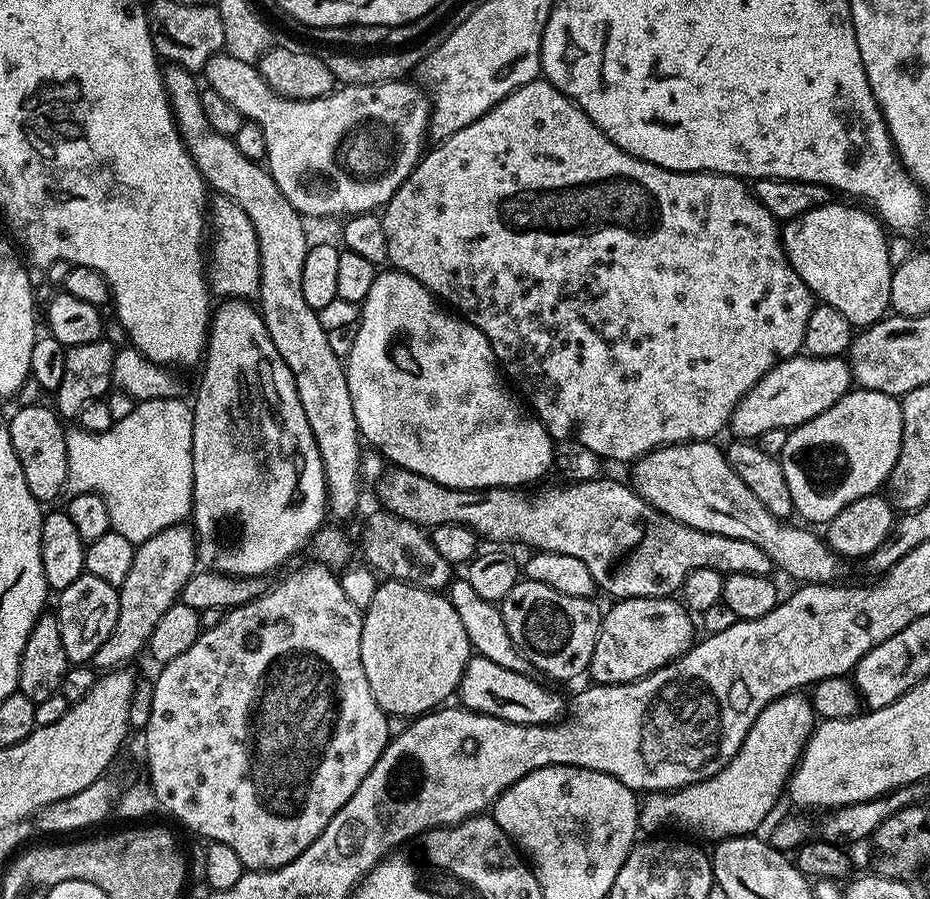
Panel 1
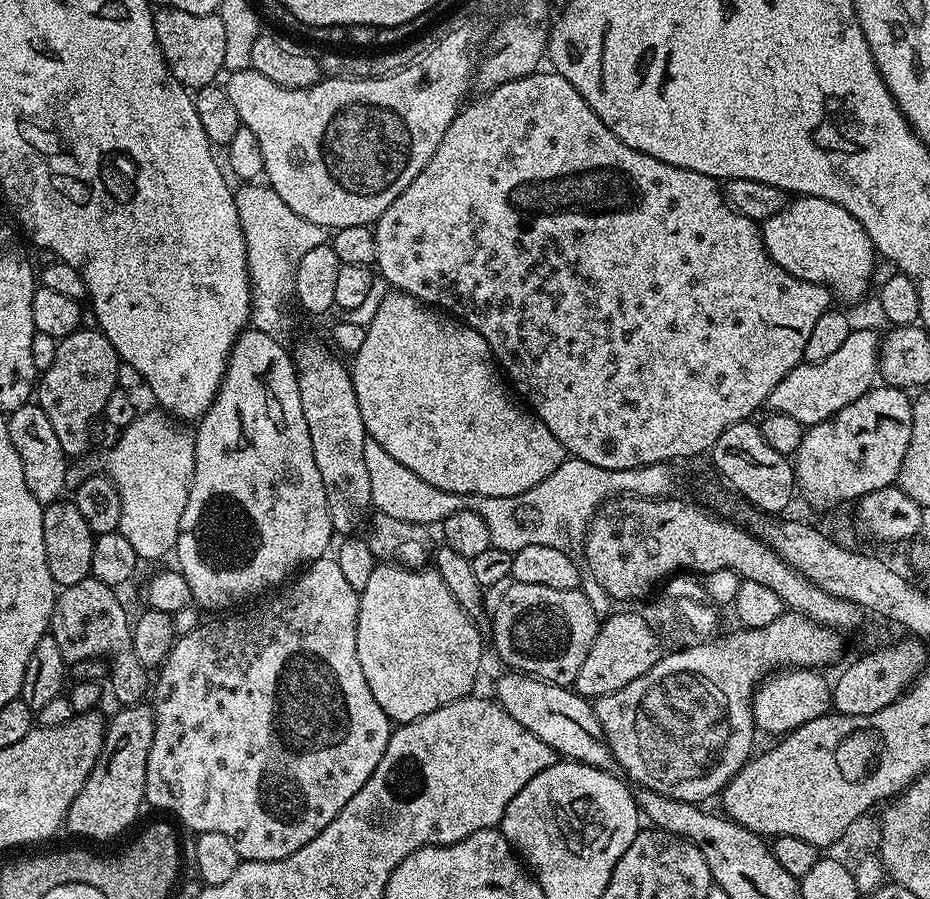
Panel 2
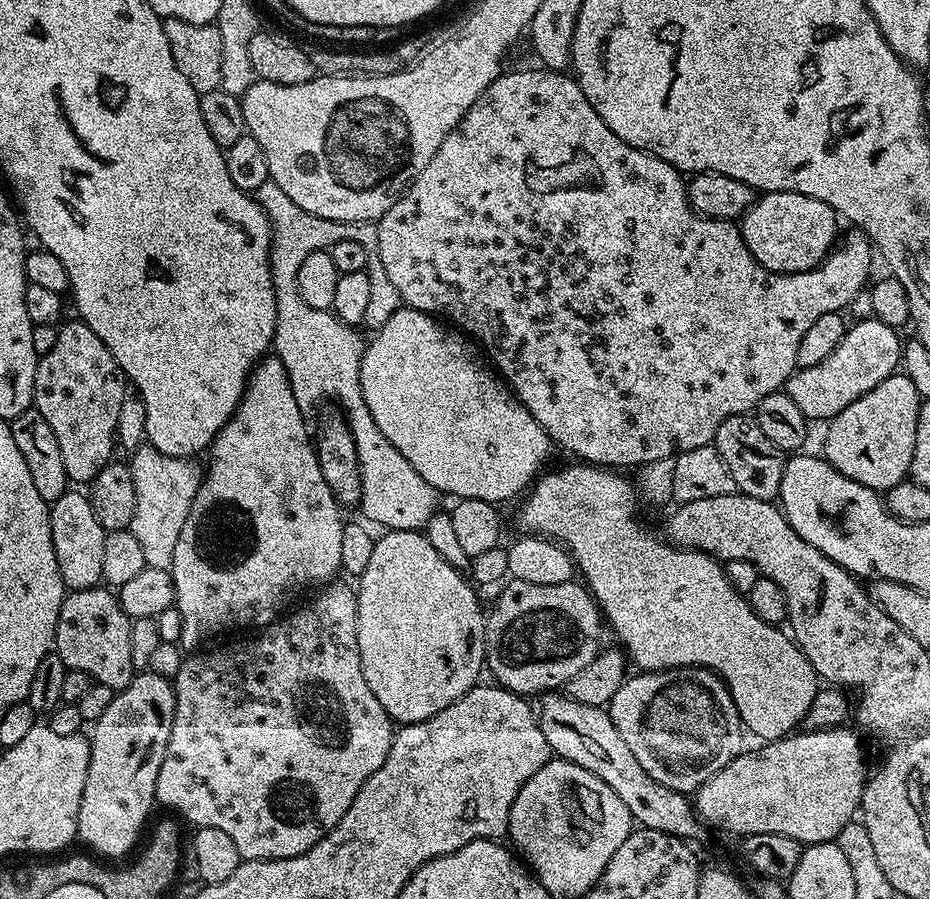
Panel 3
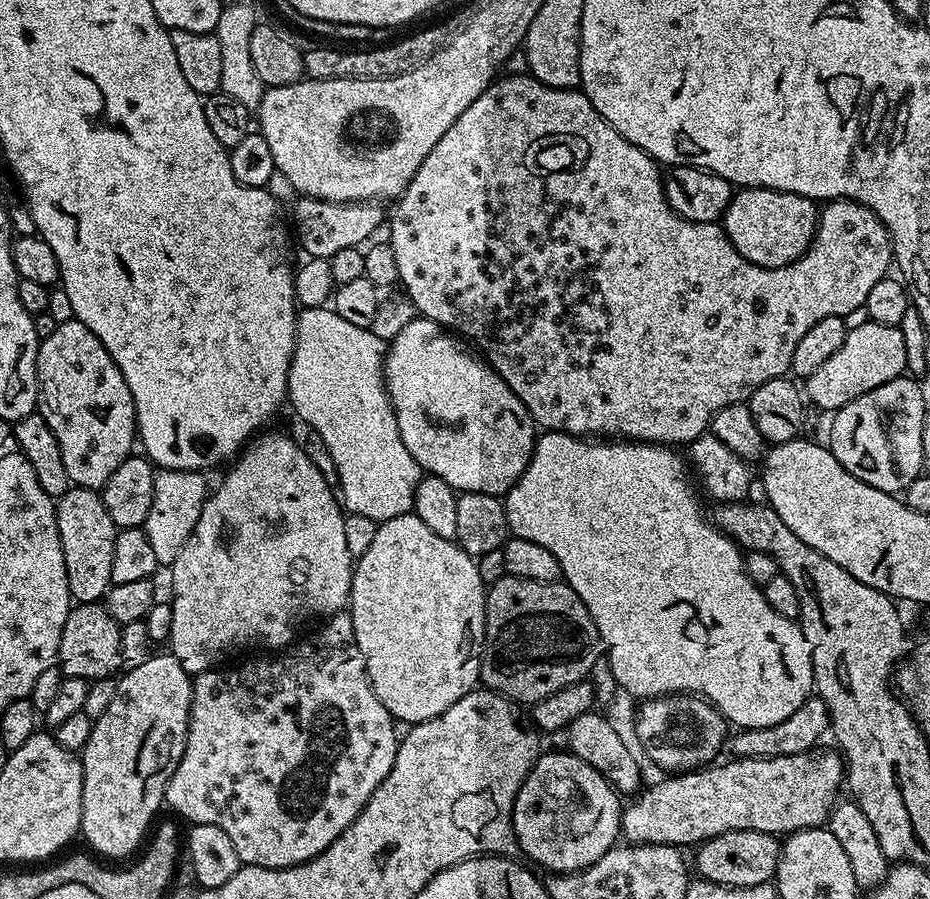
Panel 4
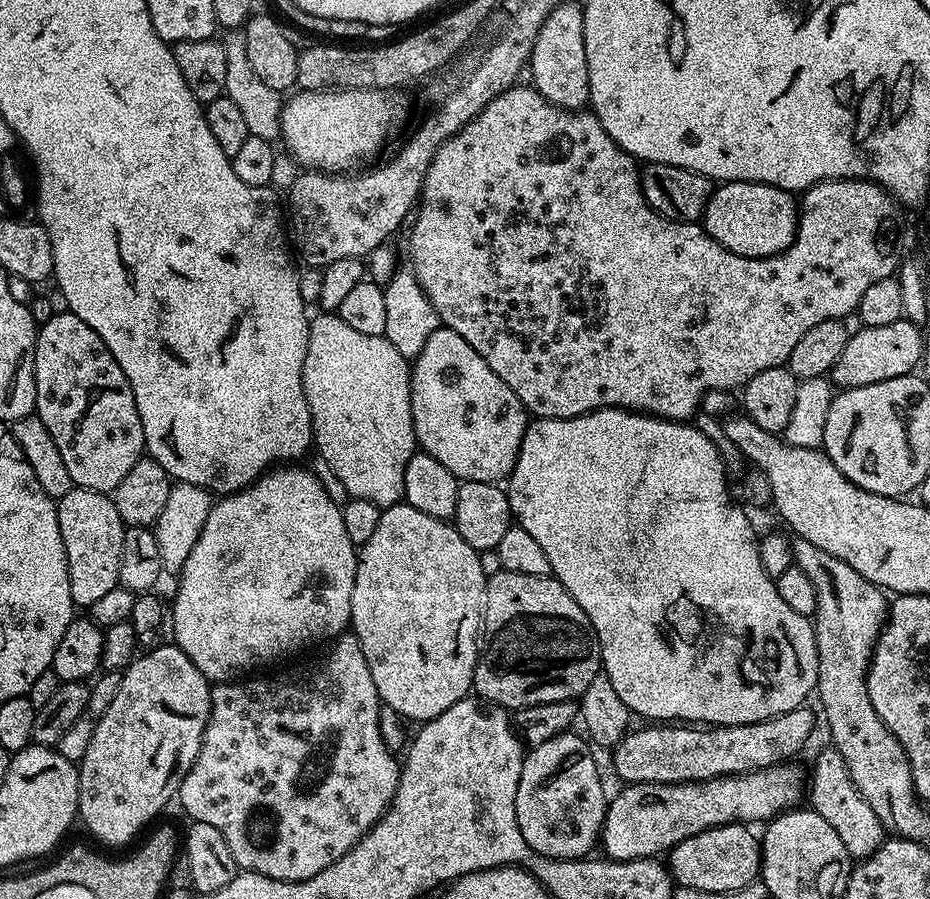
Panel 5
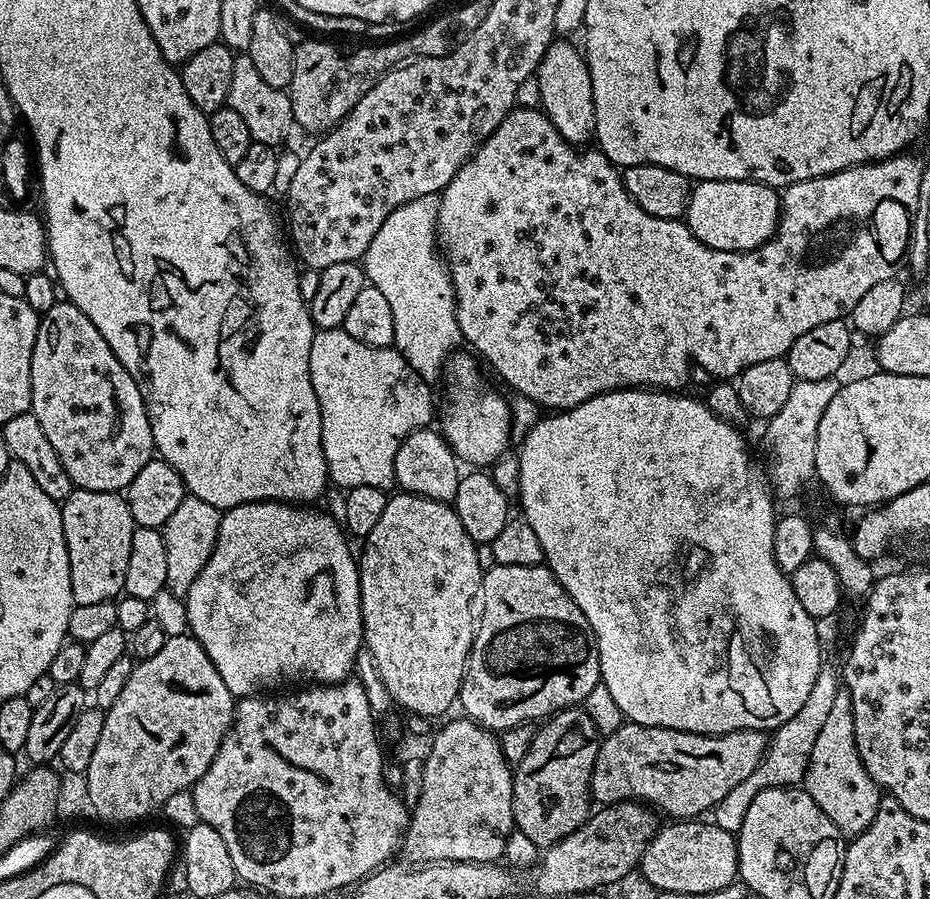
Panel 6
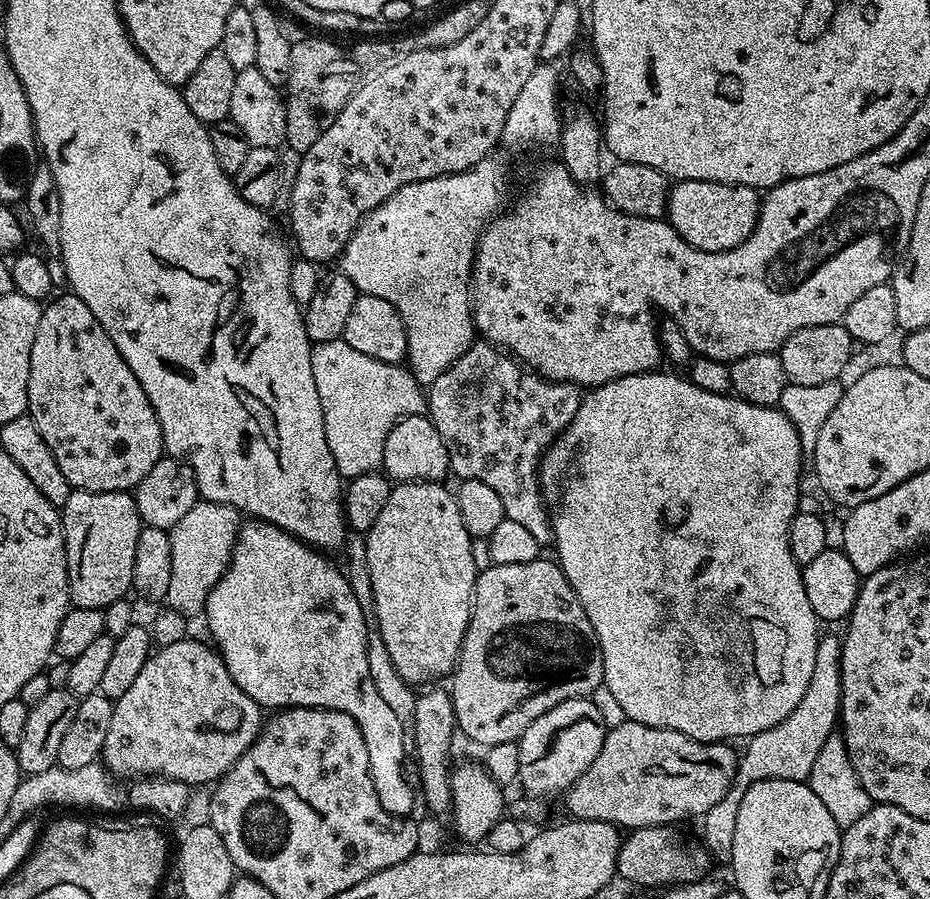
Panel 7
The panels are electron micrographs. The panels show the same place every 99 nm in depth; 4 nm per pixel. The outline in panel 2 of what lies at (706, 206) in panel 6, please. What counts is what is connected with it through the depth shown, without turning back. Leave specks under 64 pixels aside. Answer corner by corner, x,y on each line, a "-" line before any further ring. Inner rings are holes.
796,196
778,214
763,221
762,239
768,257
791,276
806,282
827,285
837,297
860,300
872,284
878,268
878,253
870,234
842,206
826,198
-
840,295
840,296
839,296

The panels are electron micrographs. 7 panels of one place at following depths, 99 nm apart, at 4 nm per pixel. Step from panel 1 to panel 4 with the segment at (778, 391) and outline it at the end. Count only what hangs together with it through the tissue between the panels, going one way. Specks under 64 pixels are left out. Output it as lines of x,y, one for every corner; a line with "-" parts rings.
853,323
836,353
823,366
818,366
814,374
806,377
807,399
811,403
813,400
827,414
835,413
836,409
854,402
854,398
862,398
862,394
870,394
870,390
878,390
878,386
905,375
905,339
900,327
863,323

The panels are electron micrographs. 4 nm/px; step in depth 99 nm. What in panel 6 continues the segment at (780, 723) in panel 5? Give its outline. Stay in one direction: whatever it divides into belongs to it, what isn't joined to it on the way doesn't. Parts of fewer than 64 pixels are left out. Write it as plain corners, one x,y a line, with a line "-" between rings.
625,722
600,741
598,758
594,762
590,778
592,800
600,806
635,800
661,813
664,811
668,818
700,818
711,813
716,804
722,802
722,798
726,798
730,790
734,790
734,786
746,782
746,778
750,778
750,774
758,770
758,762
764,757
765,747
765,733
749,728
734,730
721,736
703,736
682,730
651,728

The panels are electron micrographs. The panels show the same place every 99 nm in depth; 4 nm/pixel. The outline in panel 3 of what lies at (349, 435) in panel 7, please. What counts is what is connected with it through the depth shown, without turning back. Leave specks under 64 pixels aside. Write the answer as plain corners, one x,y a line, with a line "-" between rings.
268,179
258,186
254,193
255,200
262,206
265,218
271,225
272,247
268,254
268,265
272,271
273,292
276,295
276,339
274,341
275,355
280,357
282,366
290,378
290,386
294,394
294,402
298,402
301,412
308,414
315,404
320,404
323,400
337,400
343,415
346,417
348,428
352,432
354,446
357,447
358,462
361,470
361,498
358,503
359,510
364,511
365,521
373,520
376,524
381,524
384,530
410,530
419,532
430,522
430,518
441,507
441,493
437,492
390,442
386,442
386,434
378,430
378,422
370,414
366,406
366,398
362,394
360,385
360,367
364,357
365,341
360,341
360,336
355,327
343,324
329,310
314,310
314,306
306,306
298,294
298,266
302,266
302,258
306,254
321,251
320,228
322,222
316,216
311,216
302,206
297,206
295,202
290,202
286,194
278,187
273,180

